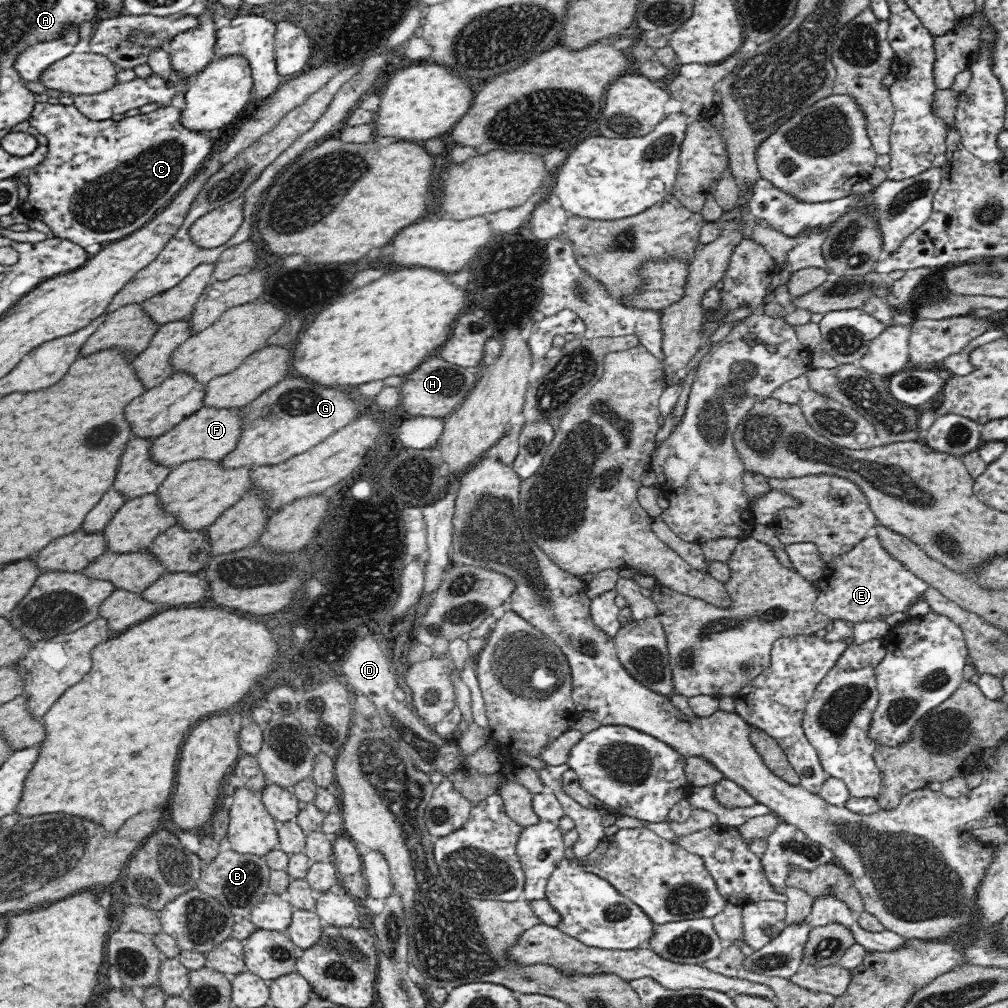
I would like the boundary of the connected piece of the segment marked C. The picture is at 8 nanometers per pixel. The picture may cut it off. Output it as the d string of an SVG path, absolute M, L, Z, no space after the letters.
M40 103L36 104L34 110L30 114L30 118L27 118L28 124L32 128L38 129L41 135L44 135L48 139L48 154L42 162L35 164L29 170L26 170L26 176L28 181L28 194L26 198L22 198L22 207L32 208L34 212L38 212L38 218L40 222L44 222L48 228L60 239L65 239L80 247L88 246L92 243L107 244L121 238L124 238L127 234L130 234L133 230L138 230L143 224L146 224L149 220L154 218L154 215L162 208L189 180L189 178L200 168L204 161L212 154L212 140L204 137L202 134L191 134L191 132L185 132L179 124L177 124L177 118L180 109L173 105L159 106L156 110L148 112L147 114L139 114L132 117L124 117L120 121L102 120L96 121L84 116L78 110L76 105L64 105L64 104L50 104Z

